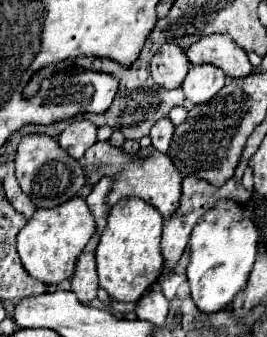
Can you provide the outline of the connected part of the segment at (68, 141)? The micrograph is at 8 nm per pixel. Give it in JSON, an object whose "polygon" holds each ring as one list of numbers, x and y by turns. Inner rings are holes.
{"polygon":[[82,120,82,122,72,122,60,136,58,142,60,146,74,156,76,160,84,158,86,150,96,142,96,124,92,124,90,120]]}

